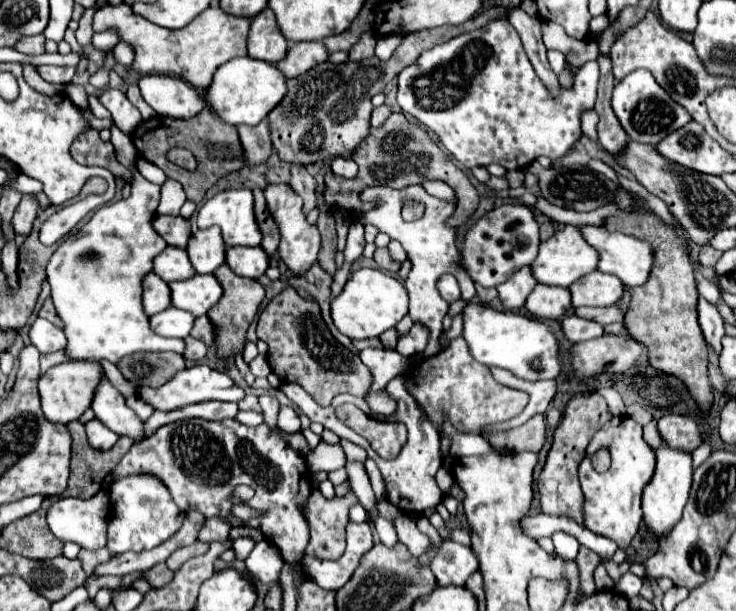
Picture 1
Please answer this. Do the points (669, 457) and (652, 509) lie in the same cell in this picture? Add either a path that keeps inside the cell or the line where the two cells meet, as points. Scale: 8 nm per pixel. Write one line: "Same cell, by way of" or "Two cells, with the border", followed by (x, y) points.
Same cell, by way of (666, 483)

